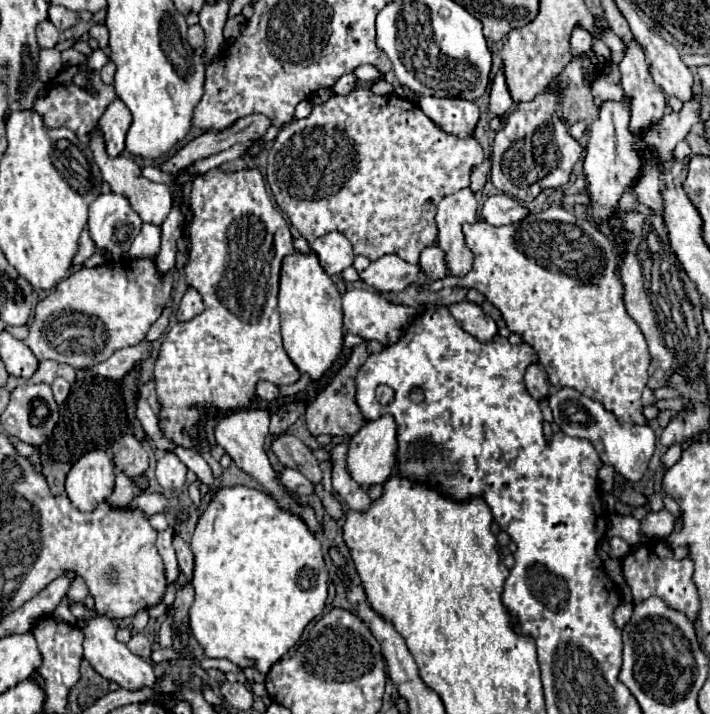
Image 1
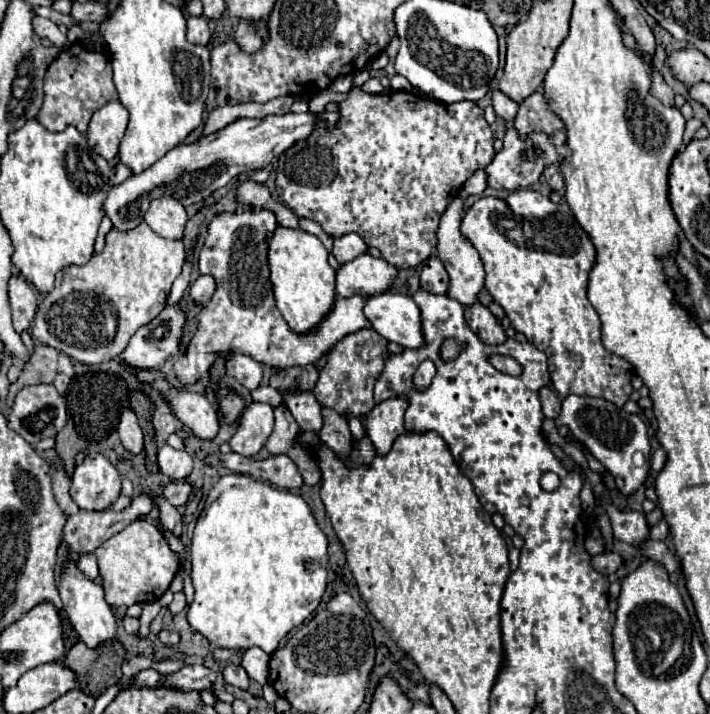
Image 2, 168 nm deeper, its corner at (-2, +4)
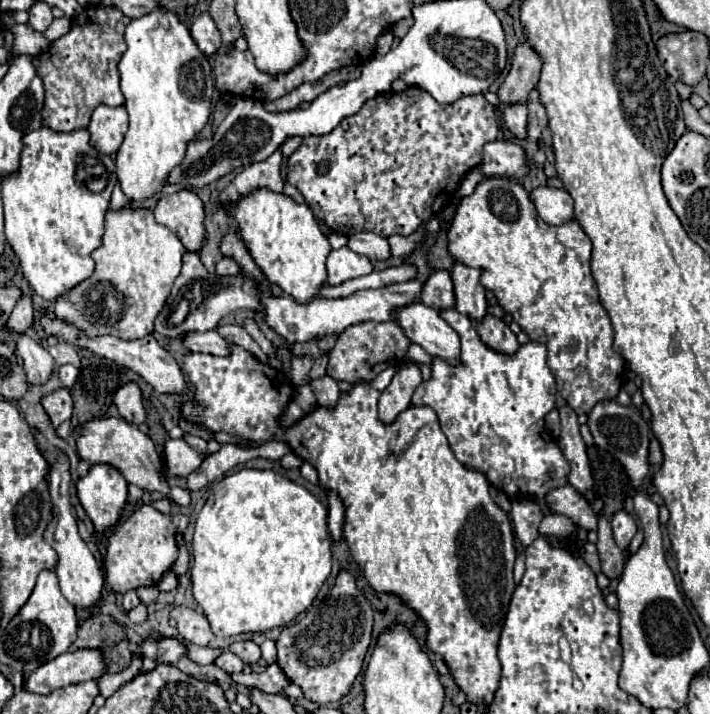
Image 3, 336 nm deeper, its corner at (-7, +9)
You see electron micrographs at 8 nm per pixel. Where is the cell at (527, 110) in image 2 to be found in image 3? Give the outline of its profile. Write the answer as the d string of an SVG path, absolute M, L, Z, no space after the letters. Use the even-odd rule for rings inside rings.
M533 89L529 93L529 99L527 99L527 107L529 107L529 125L527 125L527 141L529 143L535 143L541 135L541 131L547 127L547 113L545 113L545 107L541 105L539 101L539 93L537 89Z

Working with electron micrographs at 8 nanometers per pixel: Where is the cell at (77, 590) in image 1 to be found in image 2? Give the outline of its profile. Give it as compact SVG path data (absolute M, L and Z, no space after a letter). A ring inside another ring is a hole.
M86 554L86 556L80 556L80 560L78 560L76 564L78 564L80 572L82 572L86 578L94 580L94 578L98 576L98 566L96 566L96 556L94 556L94 554Z

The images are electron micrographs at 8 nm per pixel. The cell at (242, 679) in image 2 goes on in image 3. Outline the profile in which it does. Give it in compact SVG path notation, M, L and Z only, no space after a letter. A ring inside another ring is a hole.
M237 641L237 643L233 643L233 645L229 645L229 649L233 651L233 653L237 653L245 663L249 663L249 665L253 665L253 663L257 663L259 659L261 659L261 649L259 649L259 645L257 643L253 643L253 641Z

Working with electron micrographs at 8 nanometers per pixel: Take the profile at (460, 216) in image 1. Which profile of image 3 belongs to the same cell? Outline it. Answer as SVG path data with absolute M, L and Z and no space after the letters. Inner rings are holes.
M455 263L453 273L451 273L455 297L457 297L455 309L477 323L479 319L483 319L483 315L487 315L485 289L479 283L479 277L481 277L479 269L471 269L461 263Z

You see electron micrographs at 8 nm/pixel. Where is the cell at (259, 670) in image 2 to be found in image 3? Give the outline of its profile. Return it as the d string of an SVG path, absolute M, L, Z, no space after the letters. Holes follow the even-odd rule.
M265 639L261 643L261 655L263 655L263 661L269 665L269 663L275 663L277 661L277 647L275 647L275 641L271 639Z

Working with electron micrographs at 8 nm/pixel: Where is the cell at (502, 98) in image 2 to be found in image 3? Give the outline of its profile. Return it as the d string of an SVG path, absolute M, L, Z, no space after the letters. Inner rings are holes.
M507 105L503 107L503 123L517 139L527 137L527 107L525 105Z

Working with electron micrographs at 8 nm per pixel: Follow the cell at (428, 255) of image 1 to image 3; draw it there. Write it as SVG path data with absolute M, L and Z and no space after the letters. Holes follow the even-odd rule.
M435 271L429 275L429 279L423 285L421 301L427 307L435 307L437 311L451 309L455 305L453 283L451 283L451 277L447 271Z

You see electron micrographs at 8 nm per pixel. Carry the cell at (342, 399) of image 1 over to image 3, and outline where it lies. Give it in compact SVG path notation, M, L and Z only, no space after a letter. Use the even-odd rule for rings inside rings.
M385 321L385 323L355 323L347 327L339 337L335 347L329 353L329 367L327 375L335 379L343 379L349 383L361 383L373 379L379 371L387 367L395 367L397 361L401 361L407 355L411 341L407 335L403 335L403 329L395 321Z

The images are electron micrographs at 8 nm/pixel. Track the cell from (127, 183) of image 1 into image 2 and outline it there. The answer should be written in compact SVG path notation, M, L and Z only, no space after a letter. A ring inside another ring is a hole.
M162 196L162 198L154 198L150 202L144 222L156 234L160 234L164 238L182 240L182 232L188 222L188 214L178 200L174 200L172 196Z

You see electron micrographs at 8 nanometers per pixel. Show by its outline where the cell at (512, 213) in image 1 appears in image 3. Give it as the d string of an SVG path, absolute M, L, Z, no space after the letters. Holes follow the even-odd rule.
M537 187L531 191L531 199L537 207L539 217L551 225L563 225L571 221L573 215L573 199L565 189Z

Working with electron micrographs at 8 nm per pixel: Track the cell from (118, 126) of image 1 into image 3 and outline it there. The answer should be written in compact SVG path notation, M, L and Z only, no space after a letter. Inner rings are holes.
M99 105L89 121L91 145L105 155L117 153L127 133L127 111L125 107Z

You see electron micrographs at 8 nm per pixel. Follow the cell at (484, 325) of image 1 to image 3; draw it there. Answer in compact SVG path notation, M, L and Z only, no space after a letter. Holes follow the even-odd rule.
M487 315L479 325L477 325L477 331L479 331L479 337L481 341L497 351L497 353L505 353L505 355L513 355L517 353L519 349L519 341L515 337L515 333L497 317L491 317Z

